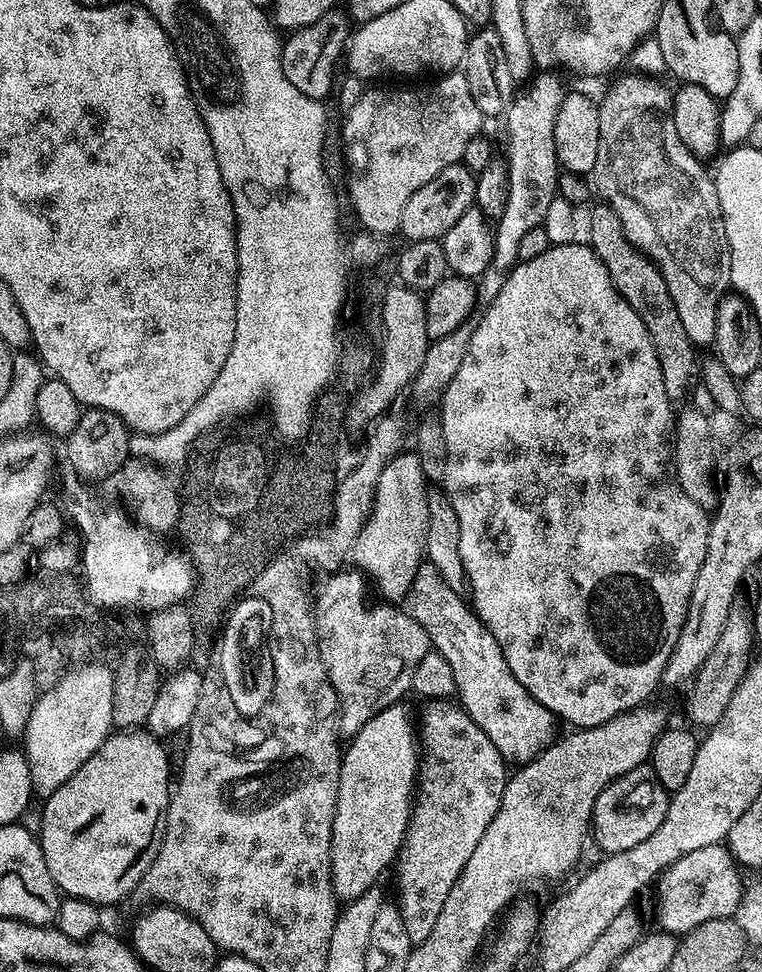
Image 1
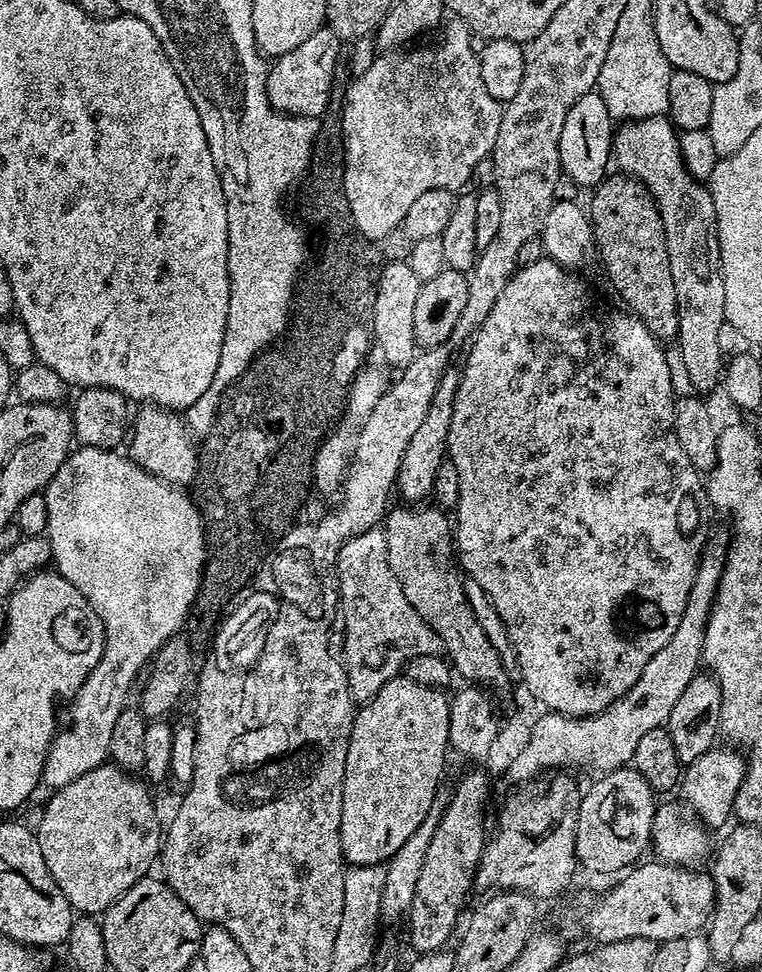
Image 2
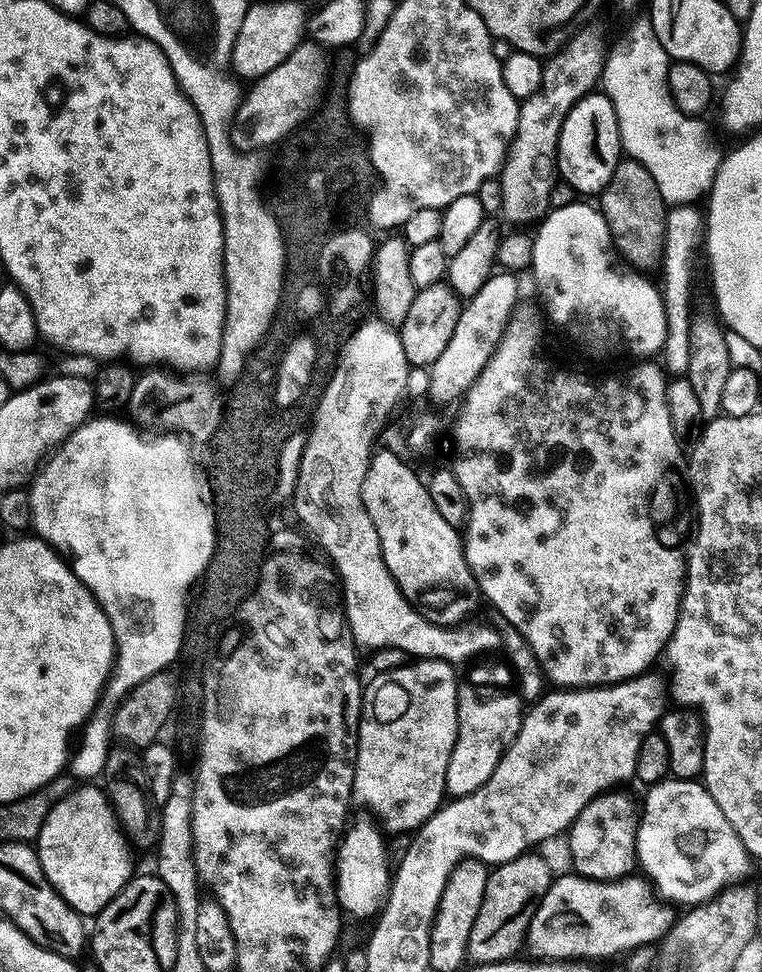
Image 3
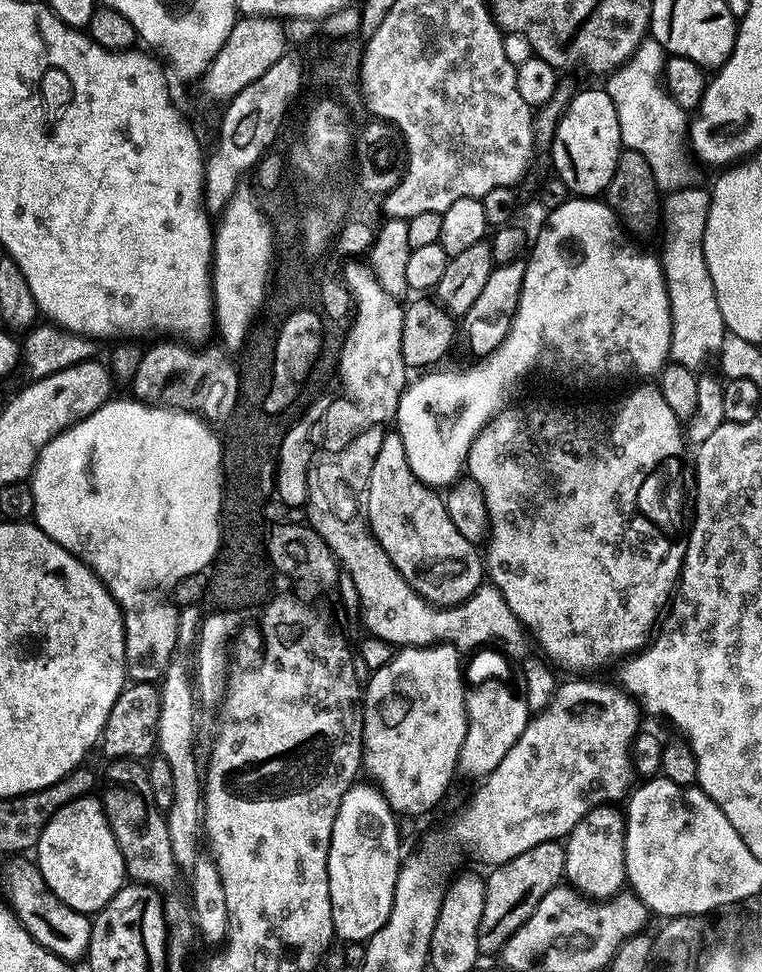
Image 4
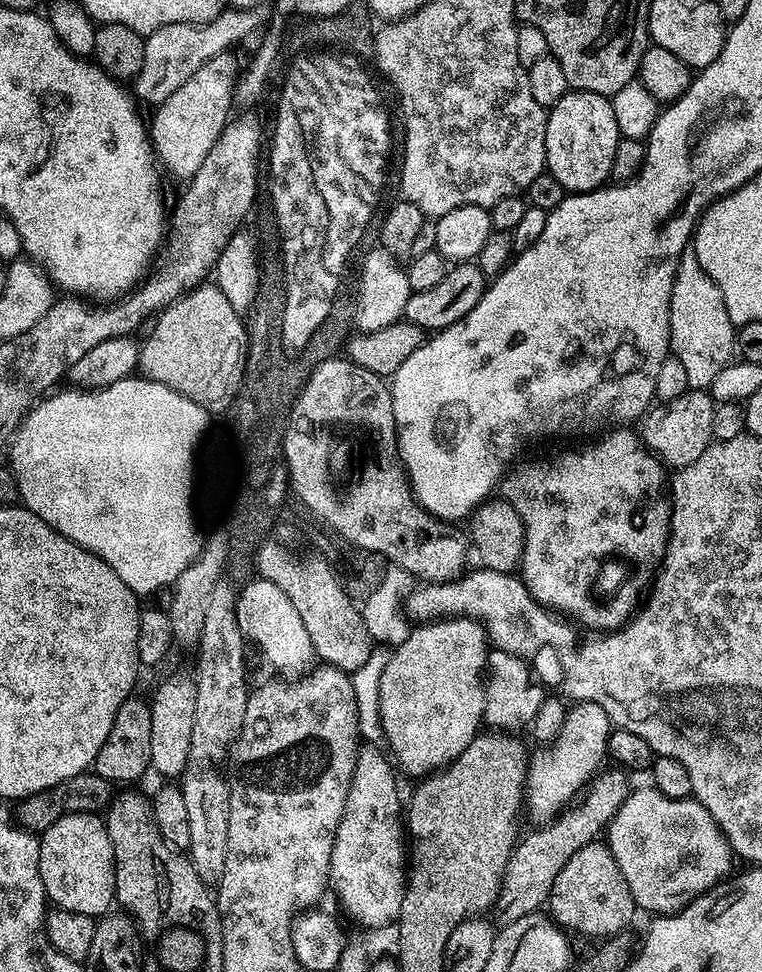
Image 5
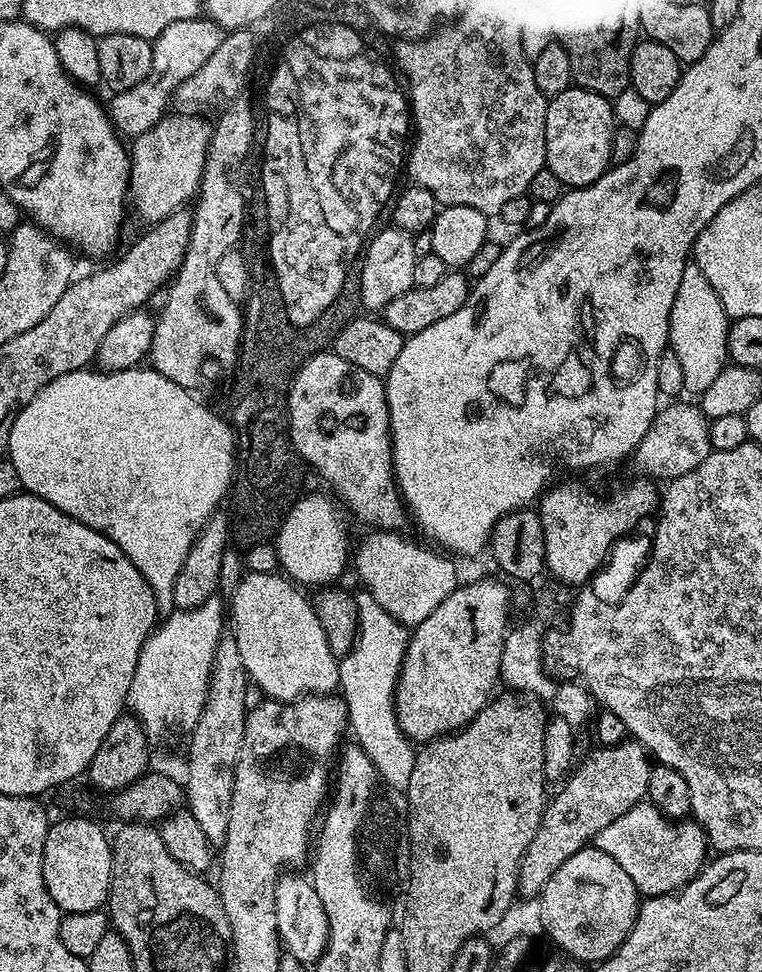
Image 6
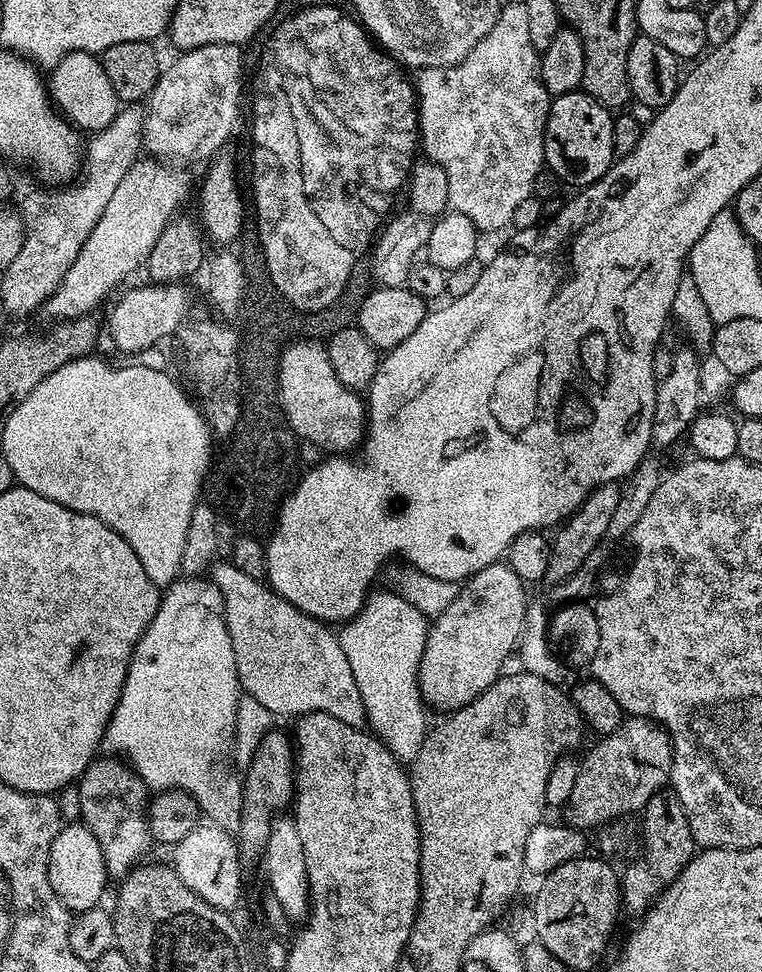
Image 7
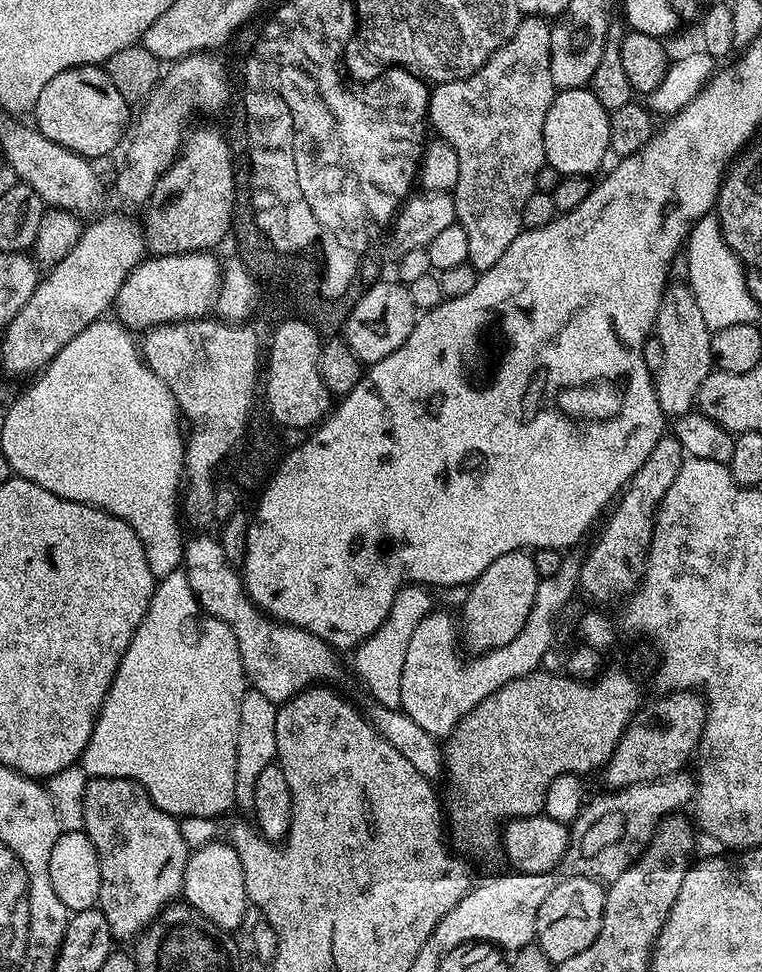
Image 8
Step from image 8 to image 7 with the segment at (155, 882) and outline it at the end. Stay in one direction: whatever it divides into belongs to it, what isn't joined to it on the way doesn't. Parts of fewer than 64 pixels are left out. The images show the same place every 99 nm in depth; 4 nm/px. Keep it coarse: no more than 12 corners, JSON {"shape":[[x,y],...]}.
{"shape":[[97,758],[80,775],[80,820],[109,877],[154,848],[148,785]]}

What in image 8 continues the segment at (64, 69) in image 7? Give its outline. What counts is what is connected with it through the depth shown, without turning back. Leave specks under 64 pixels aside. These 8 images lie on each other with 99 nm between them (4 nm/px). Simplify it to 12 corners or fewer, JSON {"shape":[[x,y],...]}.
{"shape":[[83,64],[42,86],[34,127],[66,150],[114,151],[129,101]]}

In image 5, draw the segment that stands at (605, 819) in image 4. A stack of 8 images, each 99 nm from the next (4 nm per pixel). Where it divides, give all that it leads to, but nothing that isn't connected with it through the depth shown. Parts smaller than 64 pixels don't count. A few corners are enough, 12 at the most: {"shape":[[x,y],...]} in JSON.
{"shape":[[604,842],[582,846],[546,904],[562,928],[597,938],[638,912]]}

